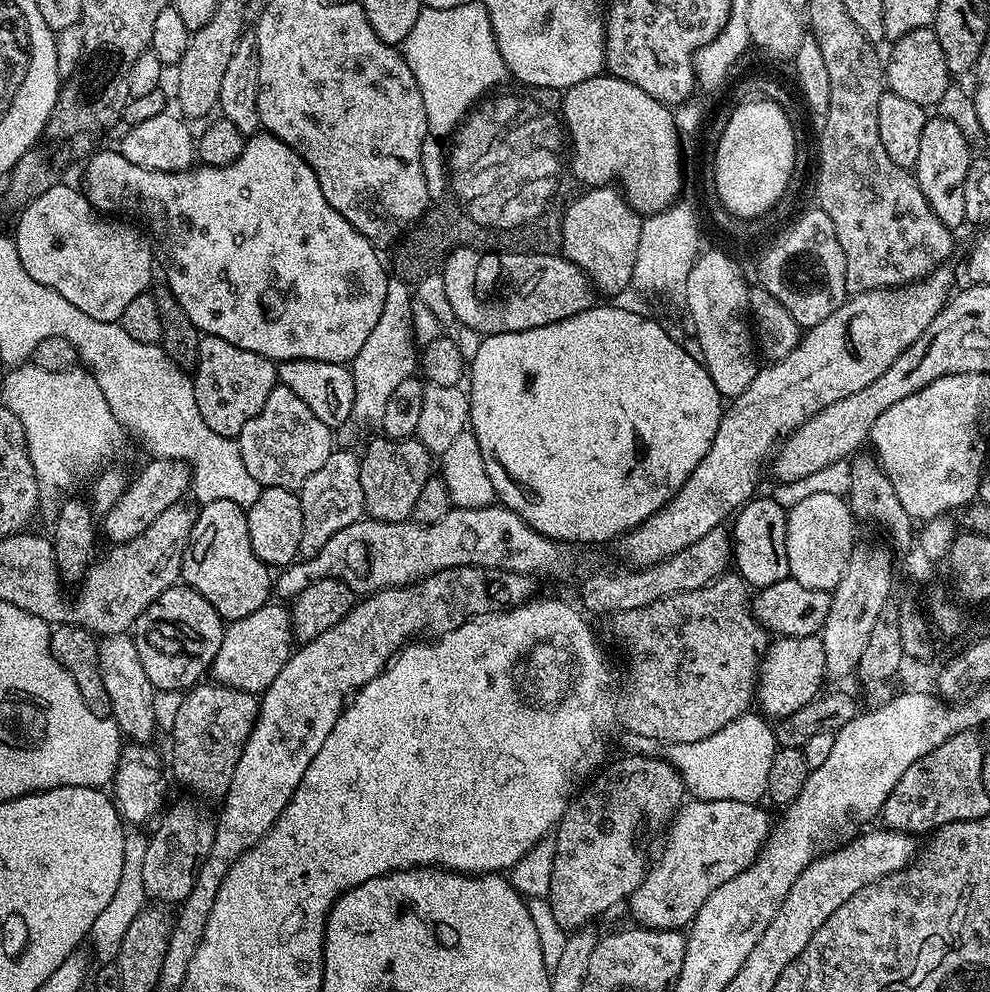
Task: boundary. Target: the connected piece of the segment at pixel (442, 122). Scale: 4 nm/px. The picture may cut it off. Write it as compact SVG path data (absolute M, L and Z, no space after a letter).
M480 2L450 6L450 10L421 7L418 22L414 22L414 30L404 39L402 51L418 82L418 90L422 90L422 102L426 102L429 136L422 142L422 174L426 174L429 197L436 198L450 184L446 148L436 136L451 137L477 101L487 97L495 84L503 82L504 76L506 80L506 69L494 38L490 14Z

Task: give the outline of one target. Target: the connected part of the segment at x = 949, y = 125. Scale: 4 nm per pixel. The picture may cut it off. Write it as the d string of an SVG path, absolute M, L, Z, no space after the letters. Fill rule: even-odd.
M939 114L929 115L926 126L922 126L922 139L918 142L918 162L916 163L914 169L916 181L922 190L922 194L926 194L926 202L930 202L930 210L934 210L934 214L938 214L938 222L942 222L942 226L946 226L947 228L953 230L959 230L960 227L965 227L966 224L966 170L970 170L970 166L972 165L972 161L974 159L972 148L967 143L971 144L966 139L964 133L954 126L954 122L950 122L947 118L945 118L945 116L941 116Z

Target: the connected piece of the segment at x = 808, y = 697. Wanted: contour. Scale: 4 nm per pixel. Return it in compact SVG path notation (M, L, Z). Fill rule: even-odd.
M782 636L773 639L760 657L756 677L755 703L759 711L768 718L779 718L802 710L811 700L821 695L826 681L826 650L822 650L819 636L794 638Z

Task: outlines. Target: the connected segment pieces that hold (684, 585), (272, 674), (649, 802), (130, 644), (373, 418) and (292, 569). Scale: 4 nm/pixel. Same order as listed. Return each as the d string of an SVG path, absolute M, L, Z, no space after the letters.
M721 526L710 530L710 534L698 538L694 546L686 546L686 550L678 550L678 554L649 568L627 570L628 572L615 572L612 568L594 569L580 584L579 603L589 613L615 614L626 610L638 610L642 606L650 606L650 602L658 602L667 596L698 590L707 584L713 584L716 579L729 571L733 560L732 537L727 527Z
M269 602L254 610L254 614L246 614L246 618L238 618L225 627L222 646L218 646L210 676L215 683L226 688L262 694L270 682L278 678L278 670L286 666L293 651L291 611L283 603Z
M624 754L617 764L609 763L564 811L564 817L554 832L554 871L550 874L550 890L546 899L558 926L565 930L579 930L591 925L591 920L602 915L615 900L627 901L632 897L650 867L640 839L647 834L648 828L663 829L685 803L683 778L667 759L656 758L652 754Z
M128 634L103 637L98 644L98 662L102 670L102 682L106 685L106 694L110 694L111 719L129 741L150 741L148 739L158 732L154 712L154 696L157 689L152 687L150 678L146 678L142 658L138 658L135 639Z
M395 276L389 277L386 288L386 299L383 302L382 312L378 316L378 323L370 332L365 345L351 361L350 371L354 378L355 400L352 407L353 423L374 424L381 423L384 408L393 390L404 380L413 377L418 368L418 346L413 334L413 306L414 297L411 296L411 287Z
M493 506L491 508L458 508L453 507L452 511L447 512L445 516L438 522L433 524L420 524L415 522L382 522L381 520L373 520L371 518L362 518L358 522L354 522L350 526L346 526L346 530L338 530L338 534L334 534L334 538L330 538L330 542L326 542L326 546L322 546L322 550L318 550L316 556L297 559L288 565L275 577L274 592L281 601L291 601L298 594L302 594L302 590L306 590L306 586L310 586L319 580L341 580L350 586L350 590L357 594L371 594L381 592L383 588L399 588L406 584L415 584L417 580L424 580L428 576L433 576L436 572L441 572L447 568L457 568L458 566L470 566L475 564L478 568L501 568L507 572L517 572L523 576L531 576L541 578L540 576L564 576L572 568L572 552L573 549L569 545L558 541L551 540L549 536L543 536L540 532L535 532L531 526L526 523L517 512L511 512L510 509L503 506Z

